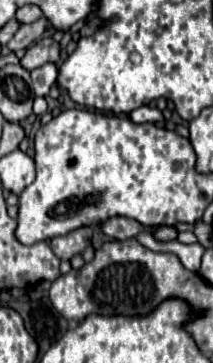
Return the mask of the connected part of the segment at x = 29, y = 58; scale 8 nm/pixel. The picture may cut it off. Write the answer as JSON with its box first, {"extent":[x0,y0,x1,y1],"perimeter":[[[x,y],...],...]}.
{"extent":[20,37,60,71],"perimeter":[[[44,37],[40,41],[36,41],[26,55],[20,59],[20,65],[28,71],[42,67],[46,63],[56,63],[60,59],[60,43],[54,41],[52,37]]]}

